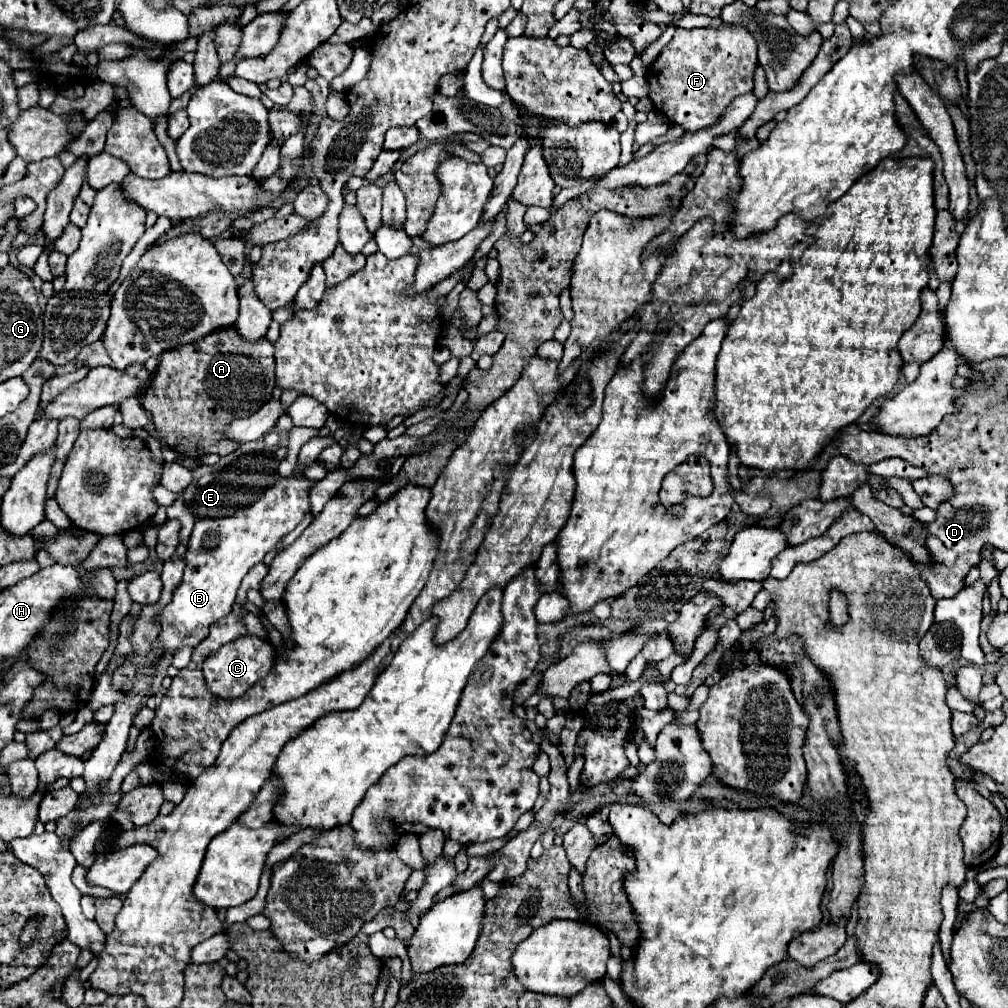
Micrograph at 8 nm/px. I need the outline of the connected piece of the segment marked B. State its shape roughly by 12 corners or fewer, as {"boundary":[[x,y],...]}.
{"boundary":[[306,476],[196,520],[154,650],[196,648],[306,518]]}

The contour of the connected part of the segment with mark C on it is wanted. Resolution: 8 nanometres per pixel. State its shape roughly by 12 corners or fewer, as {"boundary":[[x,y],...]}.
{"boundary":[[240,636],[204,660],[206,688],[242,696],[274,668],[276,650]]}

